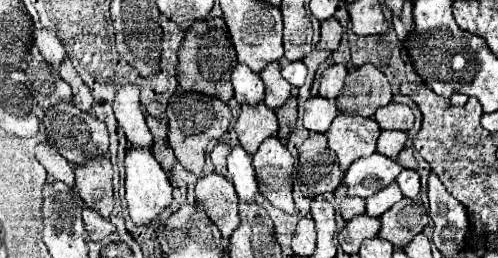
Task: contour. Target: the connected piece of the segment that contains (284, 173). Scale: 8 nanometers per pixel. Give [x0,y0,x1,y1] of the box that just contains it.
[252,137,294,213]

